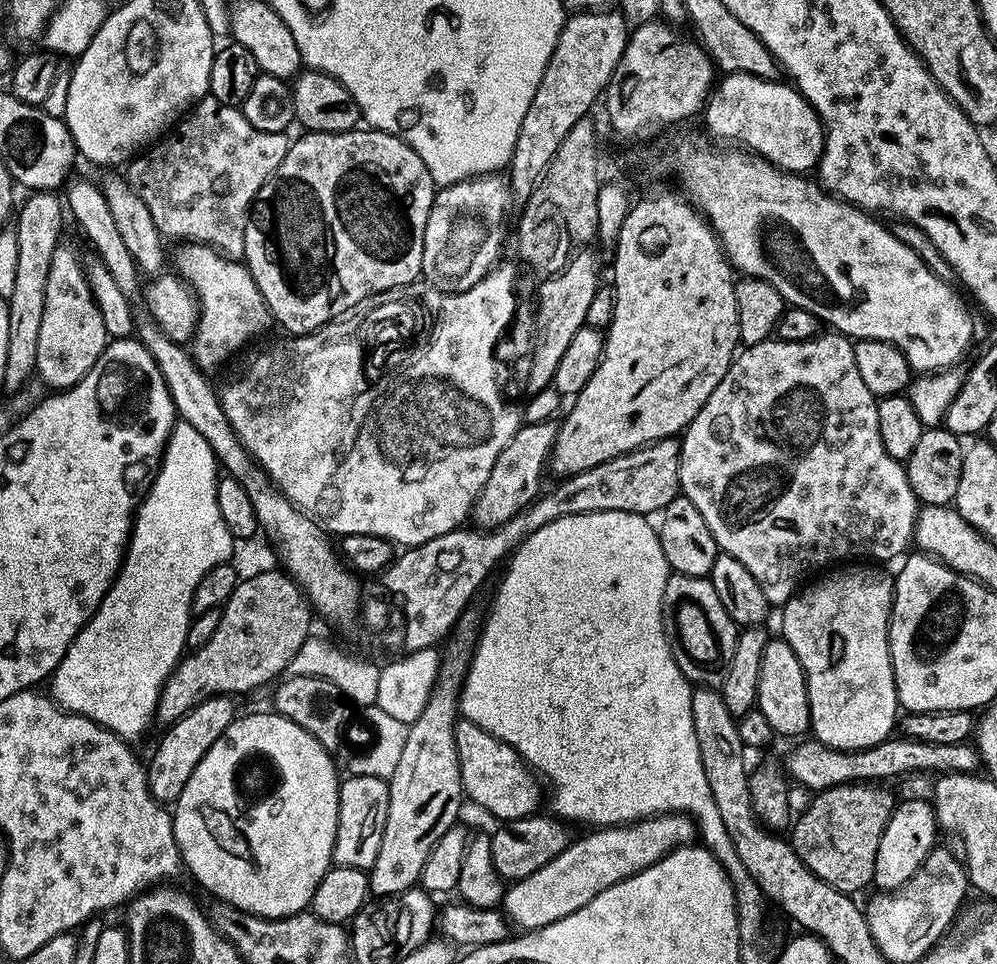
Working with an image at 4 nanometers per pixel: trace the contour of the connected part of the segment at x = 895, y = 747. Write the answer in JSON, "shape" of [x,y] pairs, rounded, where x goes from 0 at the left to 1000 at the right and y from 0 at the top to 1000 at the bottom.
{"shape":[[[806,766],[790,785],[785,785],[784,796],[795,810],[799,809],[806,817],[811,817],[811,823],[826,822],[842,813],[856,813],[858,811],[883,811],[889,805],[901,805],[905,801],[939,801],[938,803],[975,803],[984,796],[984,786],[979,776],[974,771],[966,770],[955,773],[943,773],[941,770],[931,770],[922,767],[892,766],[881,770],[877,774],[867,776],[864,780],[846,780],[834,776],[817,766]]]}

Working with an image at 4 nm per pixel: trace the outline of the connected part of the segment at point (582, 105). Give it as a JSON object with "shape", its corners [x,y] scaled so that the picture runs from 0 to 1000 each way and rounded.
{"shape":[[[582,10],[571,16],[549,66],[532,113],[524,124],[510,173],[514,211],[525,214],[535,199],[560,151],[577,127],[584,124],[594,108],[603,101],[631,39],[631,28],[620,10]]]}

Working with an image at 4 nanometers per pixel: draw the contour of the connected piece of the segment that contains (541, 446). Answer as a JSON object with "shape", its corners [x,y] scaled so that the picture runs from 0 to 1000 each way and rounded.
{"shape":[[[554,436],[523,439],[516,454],[508,461],[508,467],[499,471],[499,479],[495,479],[495,488],[491,488],[491,496],[487,496],[487,504],[479,512],[472,533],[476,547],[488,550],[504,546],[543,513],[542,493],[551,484],[558,445]]]}

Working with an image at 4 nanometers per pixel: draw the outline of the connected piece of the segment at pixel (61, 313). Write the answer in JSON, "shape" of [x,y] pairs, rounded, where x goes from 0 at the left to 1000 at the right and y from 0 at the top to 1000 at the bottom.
{"shape":[[[62,251],[54,259],[54,268],[50,272],[50,285],[46,287],[46,317],[42,321],[42,339],[38,341],[35,389],[41,390],[49,398],[49,404],[73,402],[91,384],[94,376],[98,376],[109,352],[106,334],[102,334],[102,326],[88,296],[85,275],[82,270],[80,274],[79,263],[68,254],[68,251]]]}

